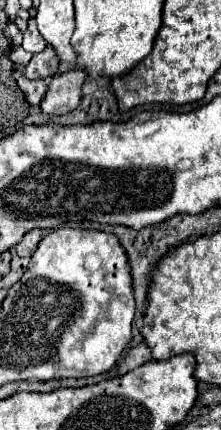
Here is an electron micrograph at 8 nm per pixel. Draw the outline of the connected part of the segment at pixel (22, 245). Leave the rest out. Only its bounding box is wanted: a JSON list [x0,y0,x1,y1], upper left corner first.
[16,229,42,257]

